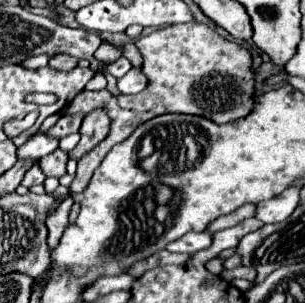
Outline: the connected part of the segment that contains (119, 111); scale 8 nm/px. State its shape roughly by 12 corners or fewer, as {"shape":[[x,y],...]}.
{"shape":[[199,22],[135,46],[149,86],[83,90],[65,112],[107,108],[107,138],[78,160],[69,194],[139,124],[253,110],[251,52]]}

